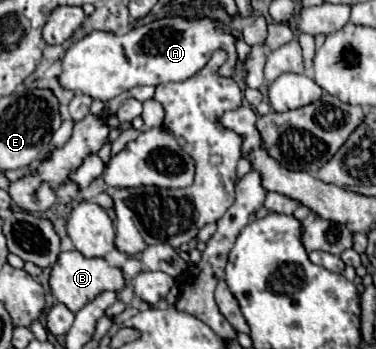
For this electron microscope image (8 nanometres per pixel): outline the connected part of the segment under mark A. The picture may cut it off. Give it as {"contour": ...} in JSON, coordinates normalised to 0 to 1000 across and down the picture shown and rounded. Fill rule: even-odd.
{"contour":[[[431,52],[388,74],[367,74],[330,103],[293,92],[245,92],[181,132],[165,160],[165,206],[154,235],[176,258],[213,258],[261,287],[298,287],[303,275],[356,246],[420,246],[436,235],[479,235],[521,218],[564,166],[574,143],[596,143],[606,172],[585,195],[585,218],[617,218],[628,195],[628,109],[590,92],[585,69],[553,52]]]}

